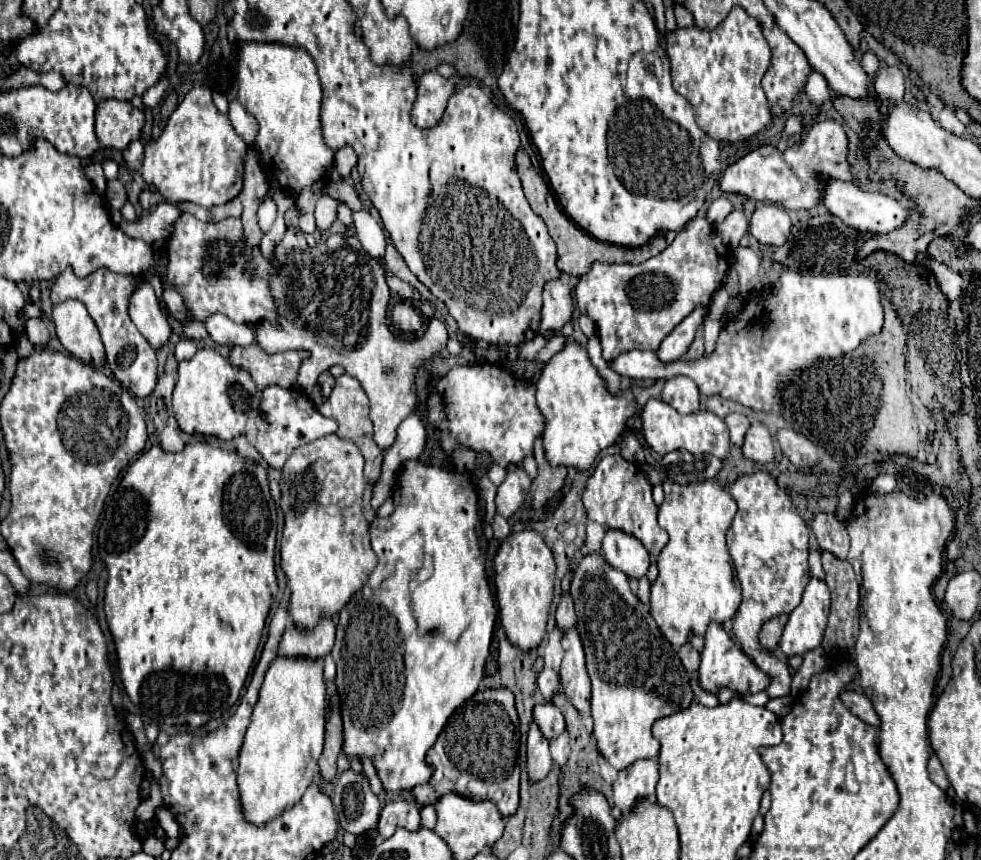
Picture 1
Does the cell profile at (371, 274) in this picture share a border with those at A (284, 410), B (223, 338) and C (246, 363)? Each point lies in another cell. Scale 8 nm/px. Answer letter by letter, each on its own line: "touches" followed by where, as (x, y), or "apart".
A: touches (303, 391)
B: touches (254, 333)
C: touches (286, 351)

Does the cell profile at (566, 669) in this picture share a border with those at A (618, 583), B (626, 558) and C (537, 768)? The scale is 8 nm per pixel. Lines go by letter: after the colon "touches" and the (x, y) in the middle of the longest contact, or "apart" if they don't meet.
A: touches (586, 669)
B: apart
C: apart

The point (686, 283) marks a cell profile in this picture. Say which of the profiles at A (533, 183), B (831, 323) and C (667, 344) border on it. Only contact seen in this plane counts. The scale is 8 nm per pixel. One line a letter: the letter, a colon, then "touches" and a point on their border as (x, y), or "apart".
A: touches (623, 263)
B: touches (633, 349)
C: touches (679, 323)

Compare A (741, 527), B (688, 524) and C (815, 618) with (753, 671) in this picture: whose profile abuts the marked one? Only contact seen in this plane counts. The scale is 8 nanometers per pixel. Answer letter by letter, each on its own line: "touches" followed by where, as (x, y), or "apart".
A: touches (754, 662)
B: touches (709, 624)
C: apart

